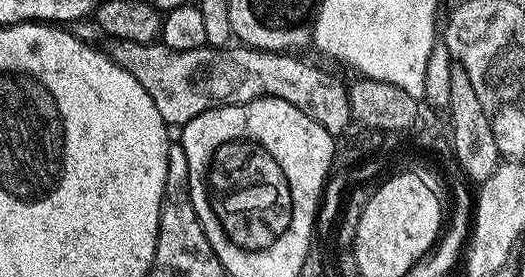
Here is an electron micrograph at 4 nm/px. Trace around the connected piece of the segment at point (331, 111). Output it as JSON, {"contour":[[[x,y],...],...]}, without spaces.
{"contour":[[[117,41],[112,46],[112,59],[127,69],[127,73],[131,73],[131,77],[135,77],[143,89],[147,89],[147,97],[155,101],[155,109],[159,109],[167,125],[184,125],[213,107],[250,103],[252,99],[261,99],[265,95],[279,97],[295,105],[295,109],[307,113],[307,117],[323,125],[323,129],[327,129],[327,133],[334,137],[340,136],[340,131],[351,123],[346,84],[296,59],[293,53],[259,51],[256,47],[244,45],[206,45],[199,49],[173,51],[160,41]]]}

